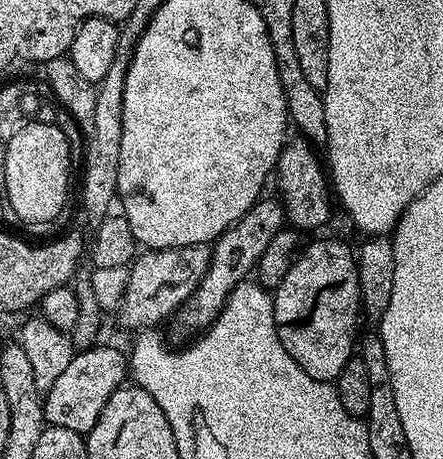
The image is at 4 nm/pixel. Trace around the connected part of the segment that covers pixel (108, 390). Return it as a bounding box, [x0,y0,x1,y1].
[43,346,130,434]

